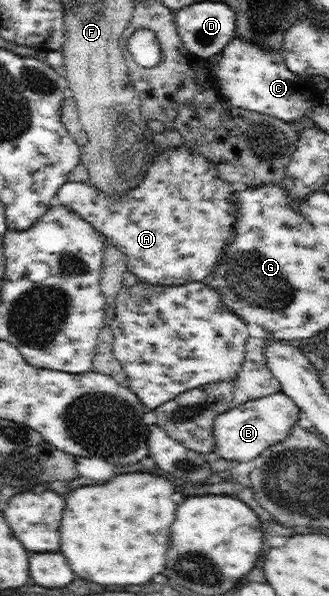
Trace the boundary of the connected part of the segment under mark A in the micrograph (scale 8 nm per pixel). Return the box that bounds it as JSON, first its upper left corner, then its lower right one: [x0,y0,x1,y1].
[56,148,237,286]

